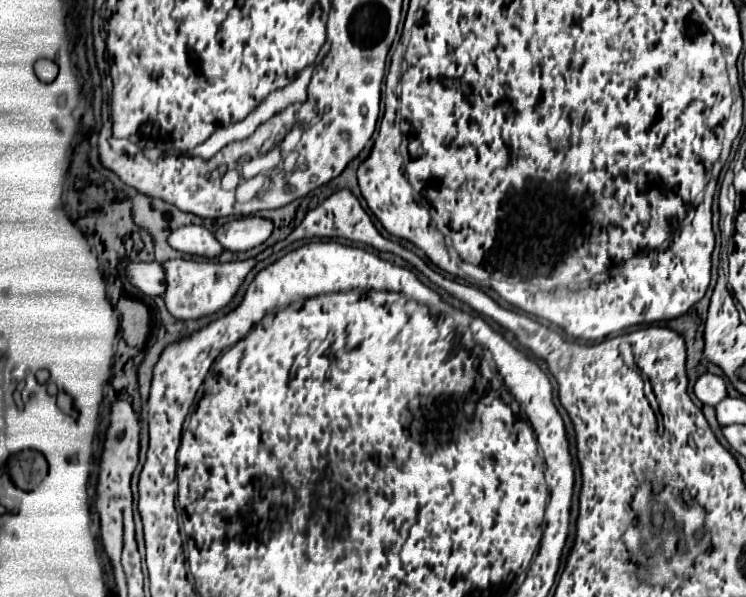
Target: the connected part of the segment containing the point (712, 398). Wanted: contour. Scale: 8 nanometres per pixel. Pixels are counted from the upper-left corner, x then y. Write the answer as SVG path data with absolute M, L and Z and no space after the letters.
M702 374L694 384L694 394L700 402L708 406L718 406L724 398L728 398L728 386L722 376L716 374Z

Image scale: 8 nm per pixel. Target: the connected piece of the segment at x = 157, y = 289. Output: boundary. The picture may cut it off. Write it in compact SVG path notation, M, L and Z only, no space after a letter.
M140 262L140 264L128 264L126 268L128 280L144 294L148 296L164 296L166 282L164 282L164 268L160 262Z

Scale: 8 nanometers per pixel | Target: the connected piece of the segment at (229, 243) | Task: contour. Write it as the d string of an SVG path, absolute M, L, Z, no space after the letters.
M240 216L222 224L216 232L218 242L232 252L252 250L268 240L274 230L274 222L262 216Z

